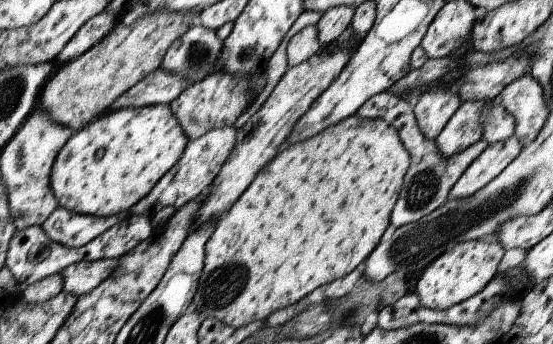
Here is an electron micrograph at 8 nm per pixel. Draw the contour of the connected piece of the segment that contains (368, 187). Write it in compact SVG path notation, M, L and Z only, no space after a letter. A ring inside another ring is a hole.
M357 114L349 116L347 120L343 120L335 126L329 126L327 130L309 138L307 142L288 146L257 174L249 188L237 198L237 202L231 206L231 209L216 222L215 231L205 244L203 271L191 308L199 313L199 318L202 320L207 317L217 318L227 326L241 328L254 321L266 321L275 311L292 306L313 290L347 276L361 262L366 261L371 252L379 245L380 239L390 225L391 210L397 202L399 190L402 188L403 178L409 169L409 164L410 156L403 147L397 130L391 124L381 118L363 120Z

